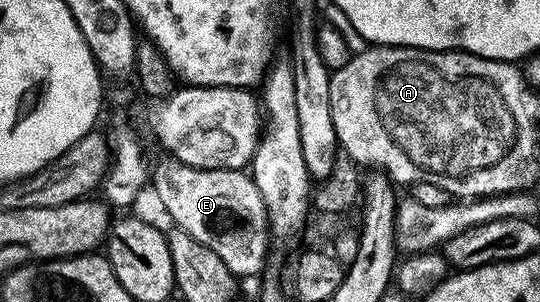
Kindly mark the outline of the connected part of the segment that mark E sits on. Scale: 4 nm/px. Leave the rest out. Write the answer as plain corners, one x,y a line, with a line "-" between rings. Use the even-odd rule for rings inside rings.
175,159
167,160
157,169
155,166
150,185
156,188
161,207
172,216
171,224
210,247
237,278
258,272
268,253
270,222
266,203
251,176
238,169
195,169

